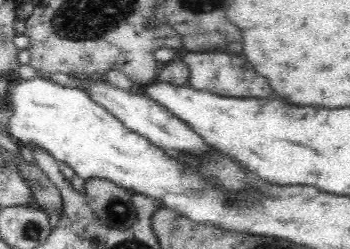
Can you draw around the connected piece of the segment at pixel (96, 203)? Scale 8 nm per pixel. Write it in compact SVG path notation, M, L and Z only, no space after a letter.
M105 179L86 181L84 195L95 215L109 227L125 231L138 218L133 193Z

